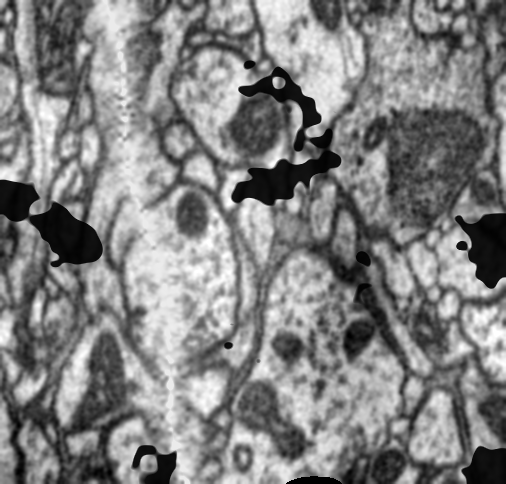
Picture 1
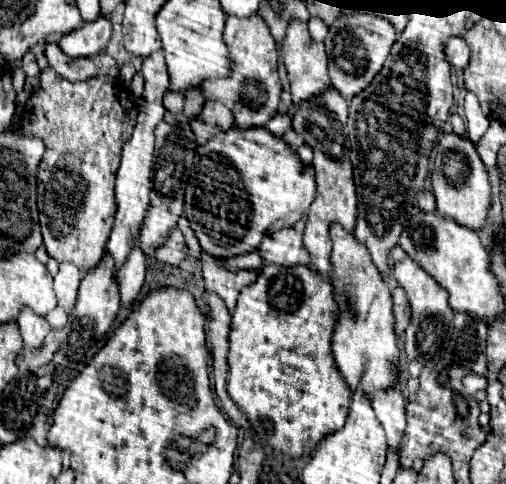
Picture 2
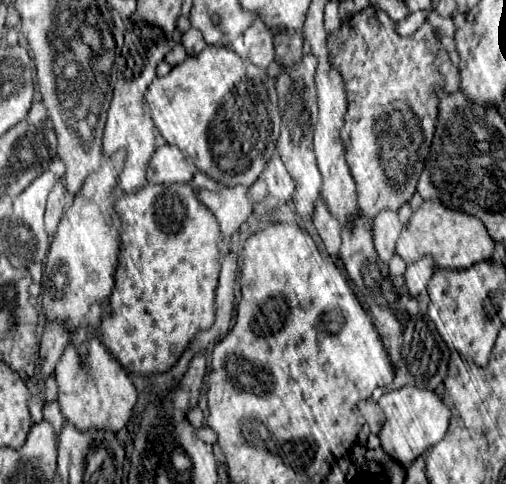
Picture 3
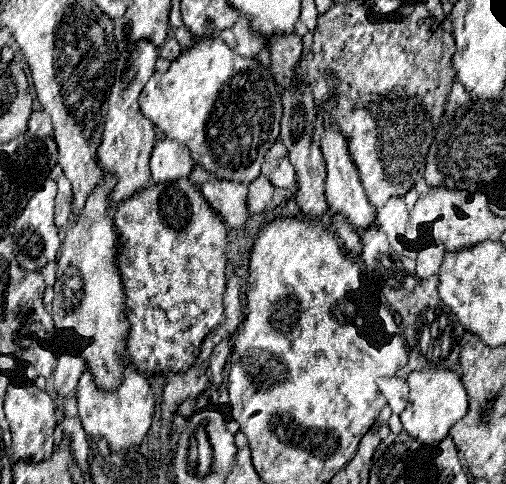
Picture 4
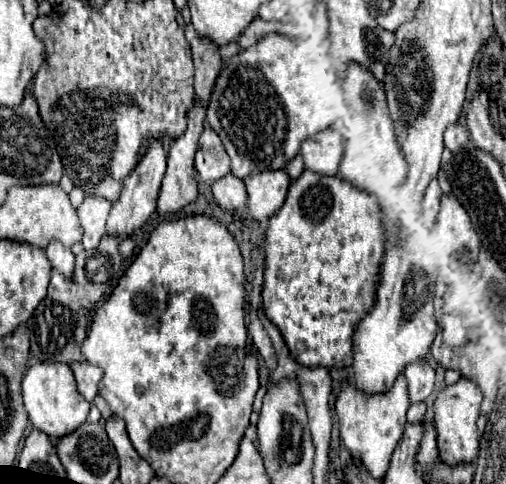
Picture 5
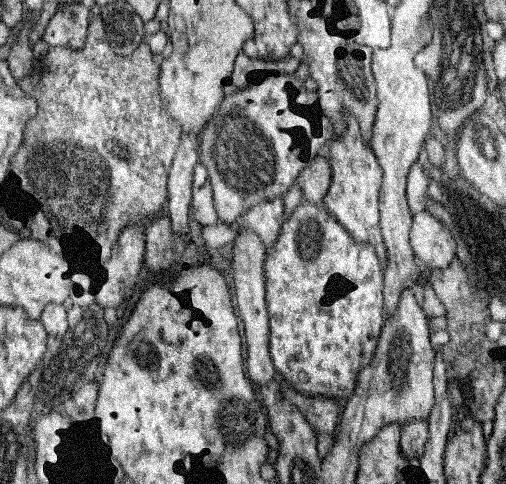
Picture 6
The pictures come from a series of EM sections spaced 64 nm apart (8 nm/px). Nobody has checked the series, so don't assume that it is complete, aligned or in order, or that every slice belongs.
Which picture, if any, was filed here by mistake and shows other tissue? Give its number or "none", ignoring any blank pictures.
none

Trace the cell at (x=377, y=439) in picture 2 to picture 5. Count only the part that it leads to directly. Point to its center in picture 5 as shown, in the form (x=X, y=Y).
(x=370, y=424)

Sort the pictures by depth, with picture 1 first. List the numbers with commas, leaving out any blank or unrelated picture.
1, 6, 5, 4, 3, 2

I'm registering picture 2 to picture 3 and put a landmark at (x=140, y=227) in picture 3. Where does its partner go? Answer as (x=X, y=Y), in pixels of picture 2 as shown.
(x=313, y=307)

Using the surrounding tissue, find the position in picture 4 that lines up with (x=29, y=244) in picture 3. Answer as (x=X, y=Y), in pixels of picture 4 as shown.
(x=38, y=253)

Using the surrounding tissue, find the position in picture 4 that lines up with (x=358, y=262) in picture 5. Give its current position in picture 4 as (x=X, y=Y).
(x=130, y=266)

